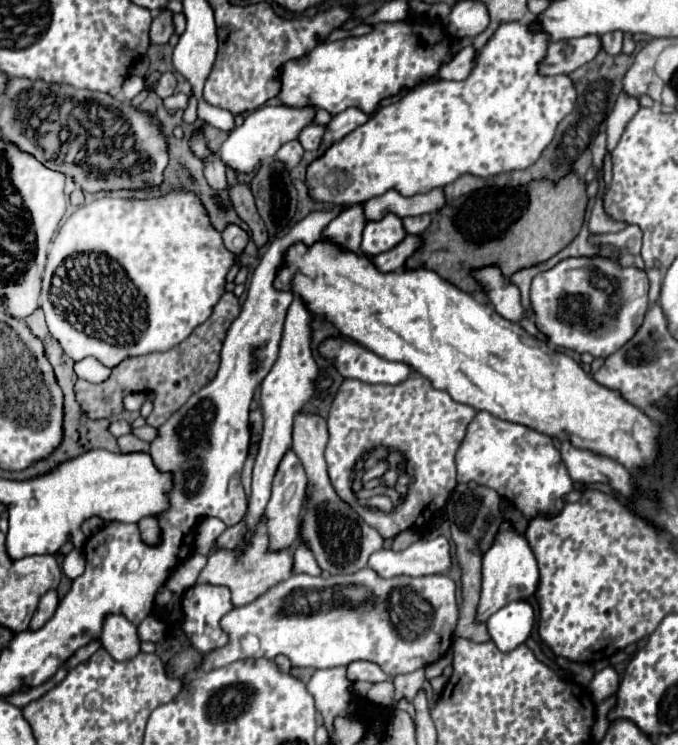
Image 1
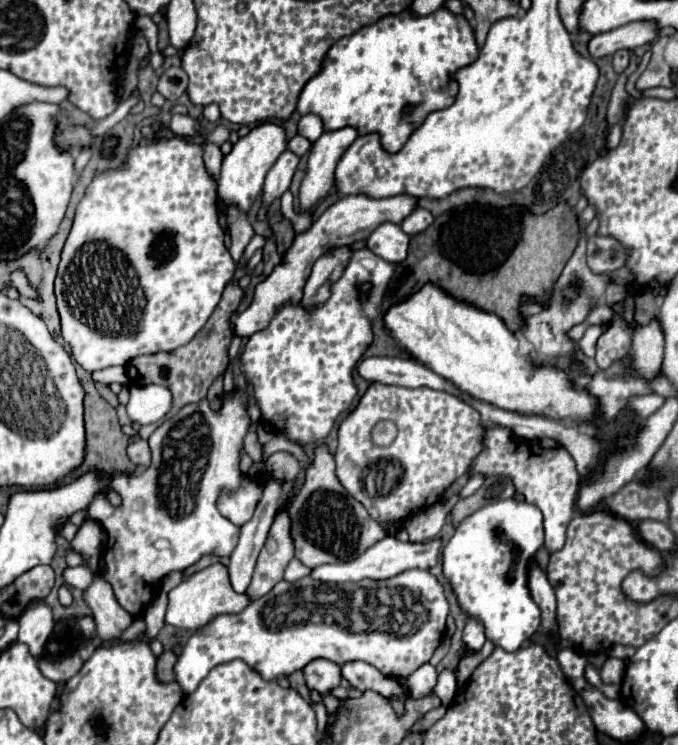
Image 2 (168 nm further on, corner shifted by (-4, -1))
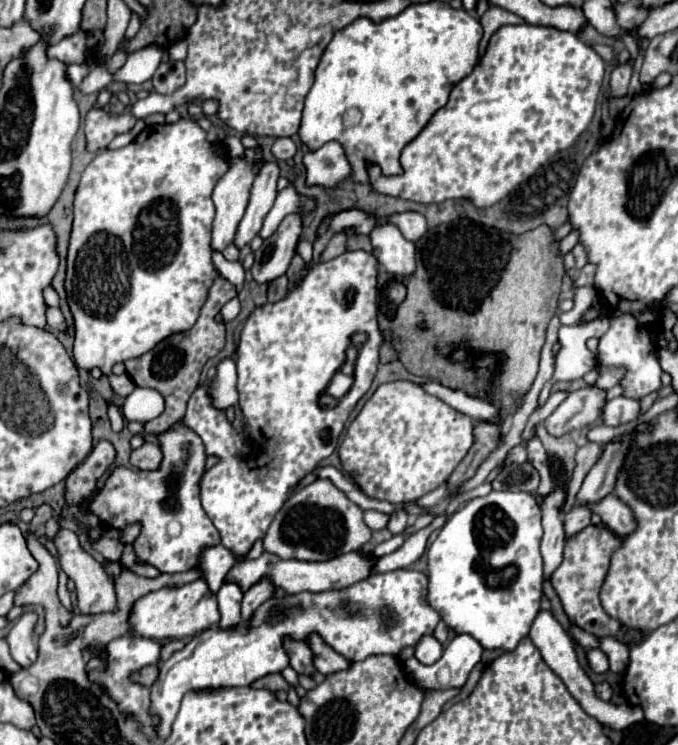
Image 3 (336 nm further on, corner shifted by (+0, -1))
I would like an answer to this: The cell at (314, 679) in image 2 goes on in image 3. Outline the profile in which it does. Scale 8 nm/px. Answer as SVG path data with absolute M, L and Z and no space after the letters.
M286 640L284 644L286 644L286 650L290 650L290 666L298 674L312 676L316 668L314 668L314 654L310 646L306 642L294 642L294 640Z

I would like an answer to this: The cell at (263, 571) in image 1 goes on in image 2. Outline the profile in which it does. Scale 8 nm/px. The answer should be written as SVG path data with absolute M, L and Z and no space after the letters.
M212 564L188 578L184 578L176 588L172 588L168 592L168 608L166 608L166 616L164 622L180 628L180 630L200 630L202 626L206 626L214 616L220 614L238 614L242 612L246 606L250 604L246 594L236 594L230 588L230 580L228 580L228 570L226 566Z

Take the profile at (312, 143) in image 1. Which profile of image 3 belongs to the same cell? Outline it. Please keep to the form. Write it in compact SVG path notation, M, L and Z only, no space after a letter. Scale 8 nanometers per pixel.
M278 138L272 146L272 152L278 160L290 160L296 154L296 144L292 138Z

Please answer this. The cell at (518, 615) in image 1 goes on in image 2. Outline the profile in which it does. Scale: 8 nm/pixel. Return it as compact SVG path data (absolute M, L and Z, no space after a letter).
M520 498L496 500L494 504L482 506L478 512L470 514L462 520L448 540L442 552L442 572L450 582L452 592L458 600L458 606L468 618L482 622L486 638L504 648L506 652L514 652L526 642L540 626L540 608L530 596L528 588L528 568L530 562L536 560L536 552L544 546L544 528L542 528L542 512L534 508L534 504L526 504Z

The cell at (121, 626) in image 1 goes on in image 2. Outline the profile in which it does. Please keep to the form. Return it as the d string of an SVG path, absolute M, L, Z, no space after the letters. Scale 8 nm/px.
M96 574L90 586L82 592L82 598L94 614L98 636L104 640L120 636L134 620L132 614L118 604L112 586L100 574Z

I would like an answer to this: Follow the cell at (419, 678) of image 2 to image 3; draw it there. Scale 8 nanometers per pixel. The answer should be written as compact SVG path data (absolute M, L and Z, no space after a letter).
M424 636L420 640L420 644L416 646L416 652L414 652L416 660L424 666L430 666L434 664L440 656L442 656L442 644L434 638L434 636Z

